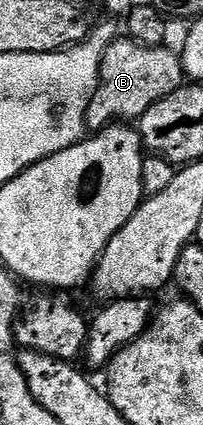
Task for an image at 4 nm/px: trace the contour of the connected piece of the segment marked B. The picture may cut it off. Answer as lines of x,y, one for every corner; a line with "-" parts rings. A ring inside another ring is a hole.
119,36
114,39
114,43
102,53
98,87
88,104
86,125
91,131
97,132
103,126
118,124
123,120
137,120
141,118
144,112
148,112
148,108
152,108
152,104
164,100
164,96
176,92
184,85
181,57
175,51
173,54
172,51
166,49
165,45
147,47
139,42
134,42
129,36

